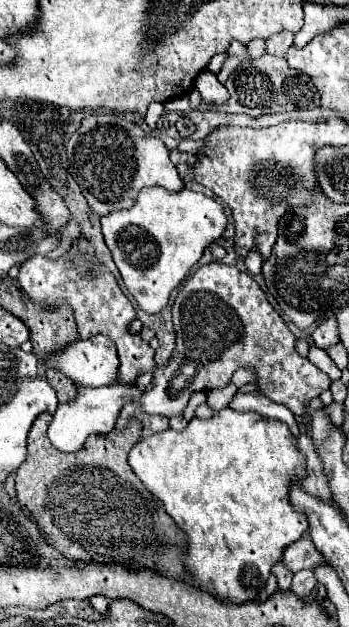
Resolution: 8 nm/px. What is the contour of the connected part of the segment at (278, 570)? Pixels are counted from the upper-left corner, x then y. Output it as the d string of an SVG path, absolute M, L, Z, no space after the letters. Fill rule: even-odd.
M281 561L273 567L273 575L277 577L277 583L279 583L279 589L281 589L281 591L287 591L287 589L291 587L293 573L291 573L287 567L283 567L283 563L281 563Z

